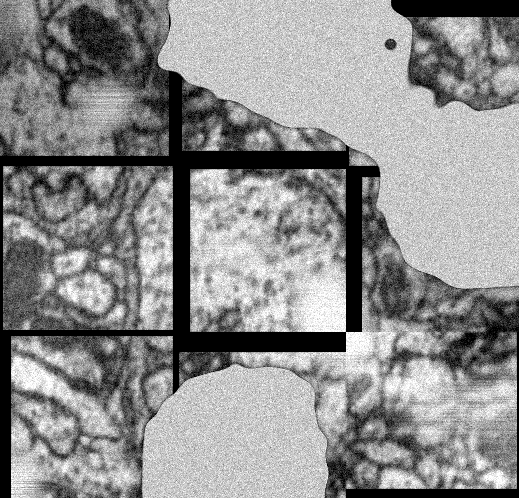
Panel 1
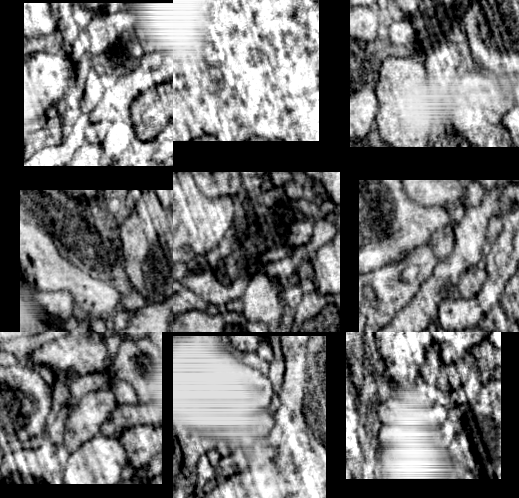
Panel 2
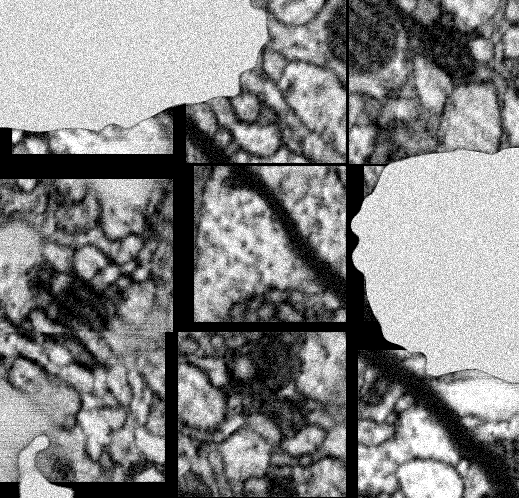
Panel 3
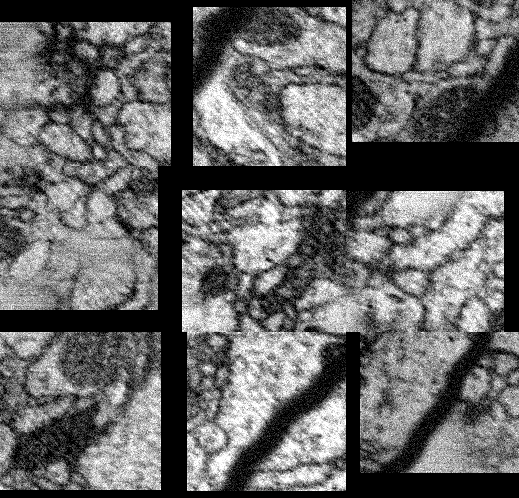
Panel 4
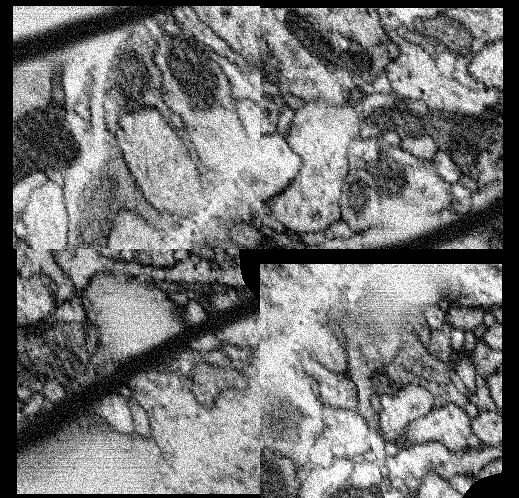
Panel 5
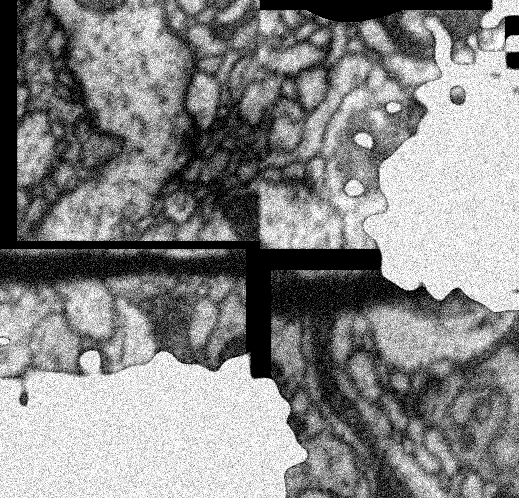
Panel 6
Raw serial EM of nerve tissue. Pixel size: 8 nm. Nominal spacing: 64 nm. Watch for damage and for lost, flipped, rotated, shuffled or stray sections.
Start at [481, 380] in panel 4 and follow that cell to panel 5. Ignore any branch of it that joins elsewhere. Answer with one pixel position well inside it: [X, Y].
[497, 336]

